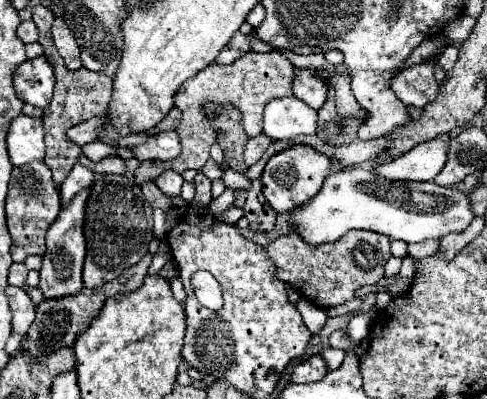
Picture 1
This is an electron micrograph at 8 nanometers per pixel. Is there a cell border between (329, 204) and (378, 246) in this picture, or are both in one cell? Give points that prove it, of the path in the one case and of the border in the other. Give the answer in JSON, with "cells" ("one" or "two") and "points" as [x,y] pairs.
{"cells":"two","points":[[333,244],[336,244],[337,241],[341,240],[341,237],[345,236],[345,233],[353,229],[382,233],[382,236],[387,236],[390,240]]}

